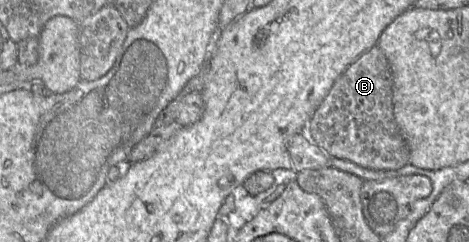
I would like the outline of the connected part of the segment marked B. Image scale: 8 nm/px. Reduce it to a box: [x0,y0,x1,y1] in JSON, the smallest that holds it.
[309,45,409,170]

